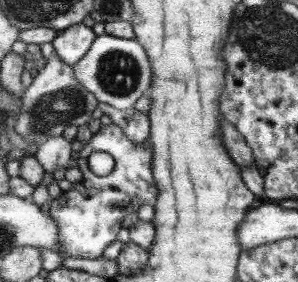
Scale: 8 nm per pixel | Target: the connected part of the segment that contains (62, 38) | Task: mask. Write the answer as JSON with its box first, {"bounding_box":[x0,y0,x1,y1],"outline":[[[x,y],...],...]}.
{"bounding_box":[52,23,95,66],"outline":[[[81,23],[60,29],[52,44],[59,58],[73,66],[89,52],[95,38],[93,29]]]}

